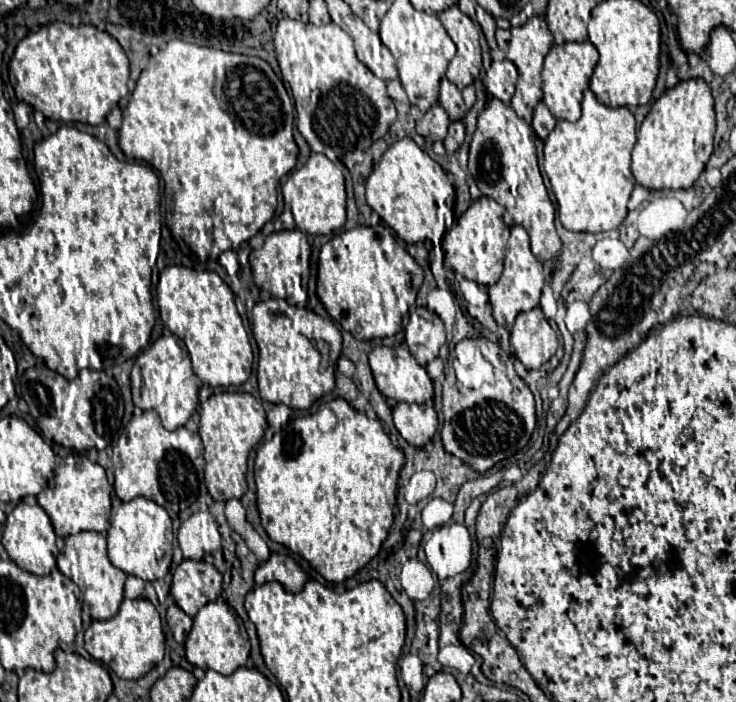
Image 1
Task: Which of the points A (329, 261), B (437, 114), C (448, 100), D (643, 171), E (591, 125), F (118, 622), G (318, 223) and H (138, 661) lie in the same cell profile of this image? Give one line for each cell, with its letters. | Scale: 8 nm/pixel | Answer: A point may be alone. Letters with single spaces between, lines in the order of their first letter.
A
B
C
D
E
F H
G

